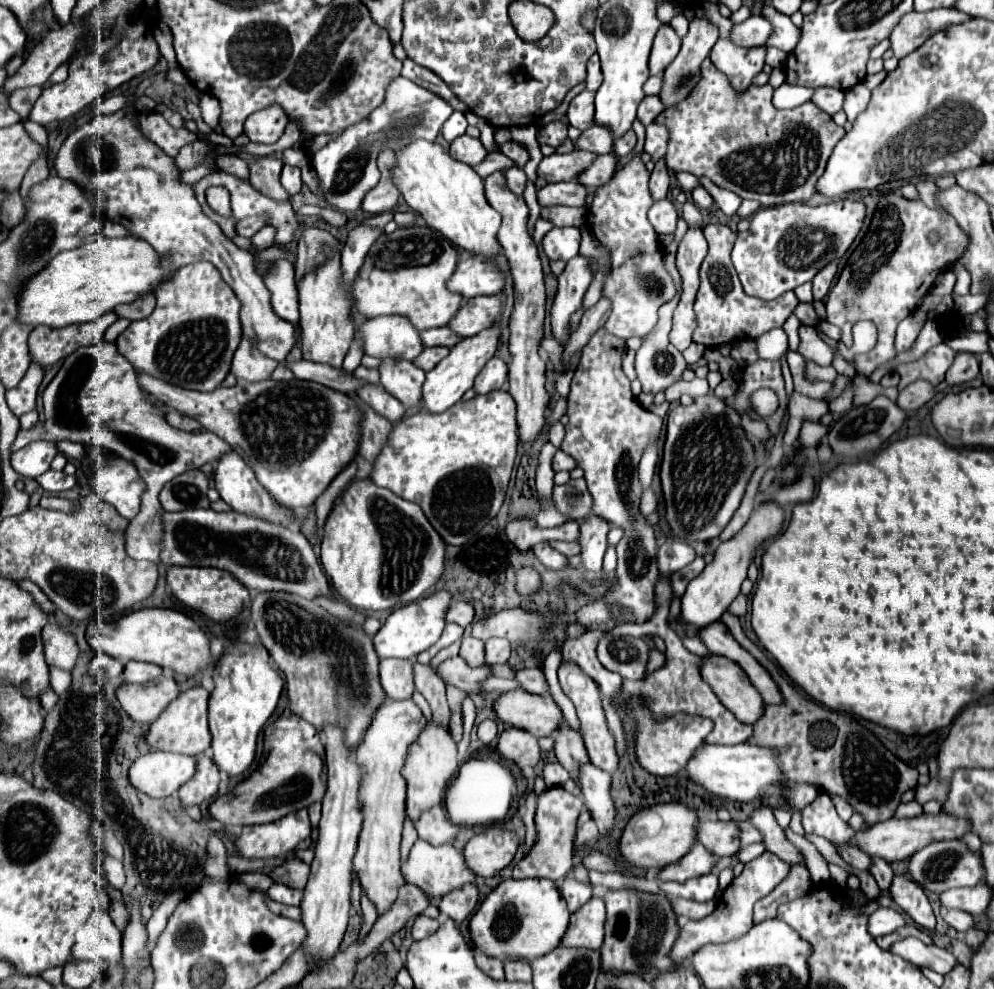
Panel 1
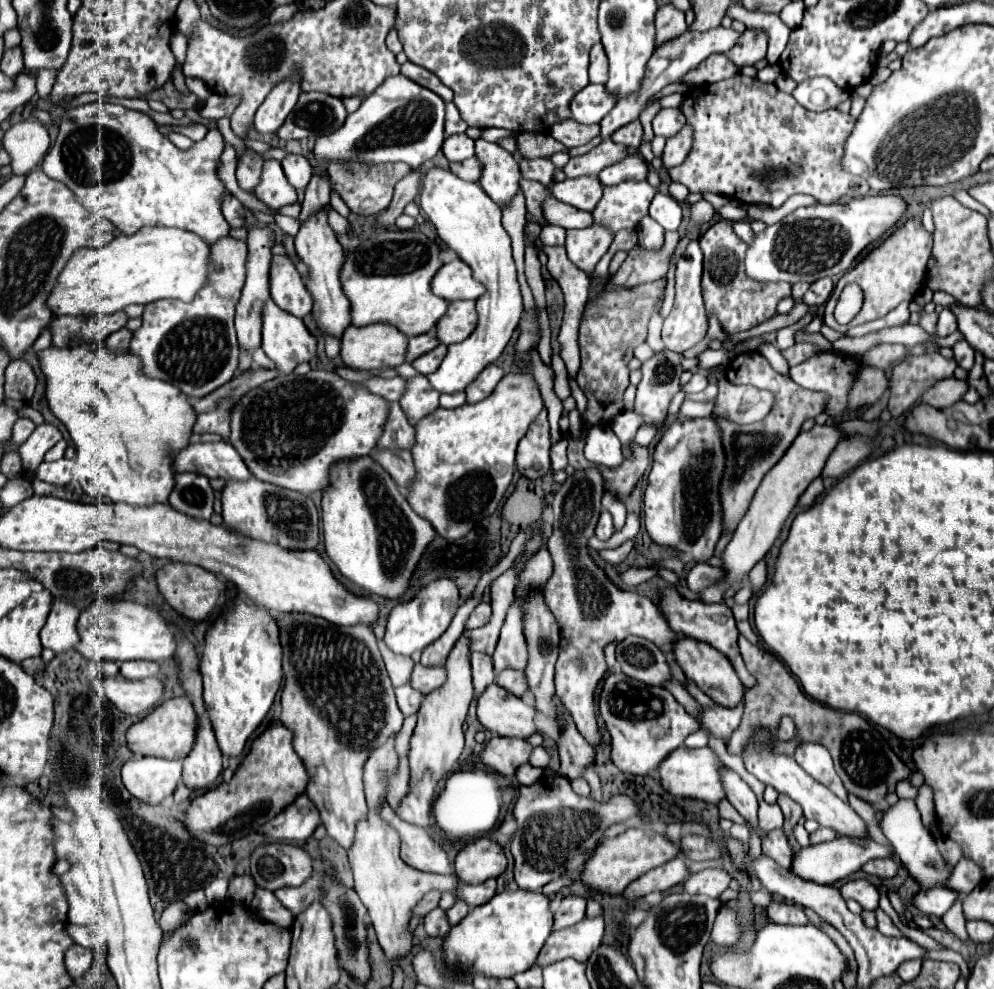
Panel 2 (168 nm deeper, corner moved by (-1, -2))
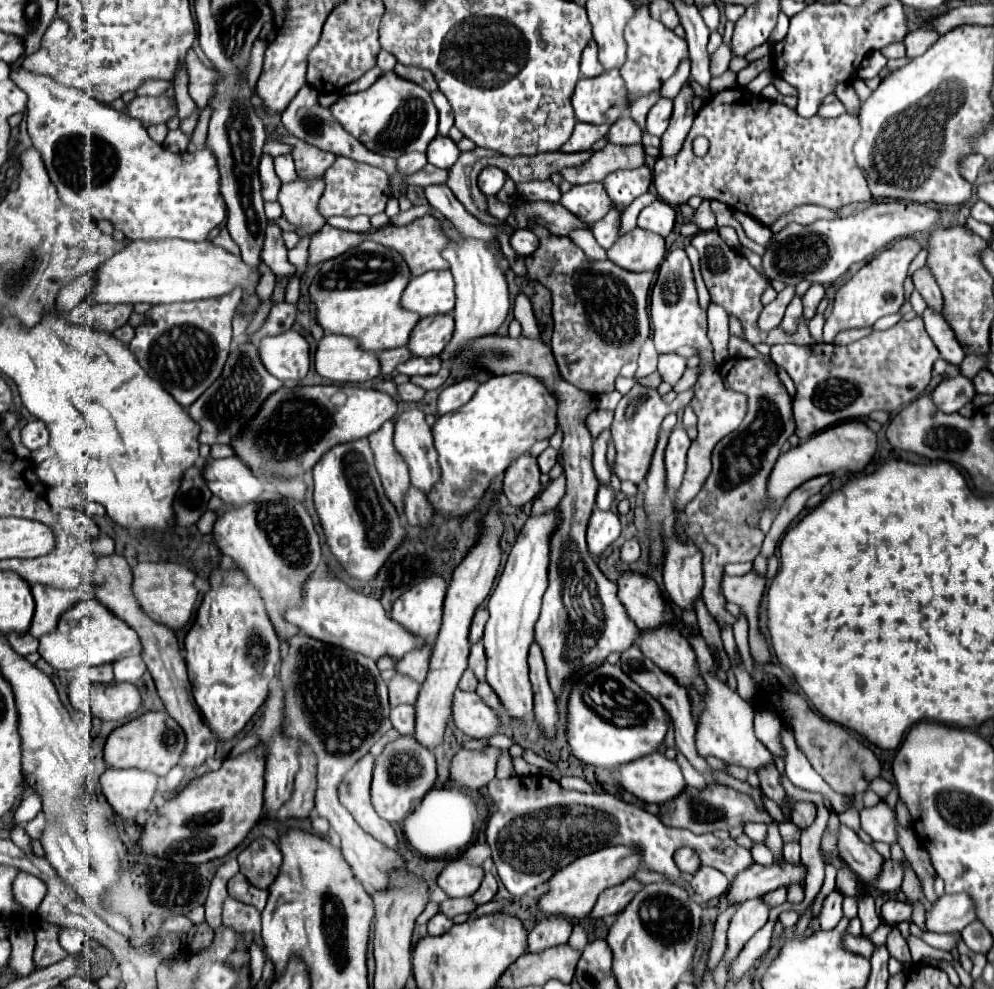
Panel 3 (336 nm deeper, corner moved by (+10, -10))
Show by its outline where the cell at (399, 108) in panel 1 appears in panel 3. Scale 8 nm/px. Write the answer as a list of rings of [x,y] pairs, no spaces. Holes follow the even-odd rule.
[[[393,72],[383,74],[363,92],[345,94],[331,106],[331,112],[349,134],[365,144],[365,148],[391,158],[399,158],[401,154],[413,150],[425,152],[437,134],[437,108],[429,92],[395,76]]]

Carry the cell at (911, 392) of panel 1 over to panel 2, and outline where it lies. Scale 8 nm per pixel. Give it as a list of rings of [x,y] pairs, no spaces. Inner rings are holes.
[[[946,378],[936,382],[932,388],[928,388],[922,394],[922,402],[932,404],[934,408],[948,408],[950,404],[956,404],[962,400],[962,396],[968,390],[968,382],[966,380],[956,380],[956,378]]]

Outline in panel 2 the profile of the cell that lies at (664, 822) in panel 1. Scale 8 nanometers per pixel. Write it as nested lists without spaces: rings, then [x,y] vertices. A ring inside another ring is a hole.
[[[638,826],[638,828],[628,828],[626,832],[614,836],[614,838],[604,838],[592,852],[592,856],[584,862],[584,870],[580,874],[582,884],[586,884],[590,890],[600,892],[600,894],[620,894],[632,880],[640,878],[648,870],[668,862],[674,858],[678,848],[668,842],[662,834],[650,830],[648,826]]]

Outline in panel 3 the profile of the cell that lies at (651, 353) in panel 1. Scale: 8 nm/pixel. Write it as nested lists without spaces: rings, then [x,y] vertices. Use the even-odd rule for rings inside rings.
[[[635,384],[631,392],[621,398],[615,410],[615,420],[611,424],[611,436],[617,448],[617,460],[615,460],[613,470],[621,480],[631,480],[633,484],[641,484],[645,480],[645,474],[649,470],[649,462],[657,444],[657,430],[661,426],[661,420],[669,412],[671,412],[671,404],[667,404],[657,394],[657,388]]]

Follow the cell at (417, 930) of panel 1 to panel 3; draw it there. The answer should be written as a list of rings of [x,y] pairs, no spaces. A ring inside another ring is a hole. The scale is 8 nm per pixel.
[[[437,914],[437,916],[433,916],[433,918],[427,922],[427,934],[429,934],[429,936],[441,936],[441,934],[445,934],[451,926],[453,926],[451,918],[447,918],[447,916],[443,916],[443,914]]]

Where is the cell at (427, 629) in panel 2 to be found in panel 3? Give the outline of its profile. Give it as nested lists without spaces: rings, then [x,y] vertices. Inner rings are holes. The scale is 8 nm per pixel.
[[[425,578],[395,600],[389,616],[391,620],[397,620],[397,624],[401,624],[407,632],[419,636],[419,640],[433,642],[441,628],[445,592],[447,582],[443,578]]]

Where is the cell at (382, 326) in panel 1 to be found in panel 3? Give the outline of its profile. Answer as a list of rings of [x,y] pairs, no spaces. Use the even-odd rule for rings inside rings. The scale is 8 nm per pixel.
[[[325,334],[317,346],[315,370],[337,384],[363,384],[381,376],[381,362],[377,354],[361,350],[359,340]]]

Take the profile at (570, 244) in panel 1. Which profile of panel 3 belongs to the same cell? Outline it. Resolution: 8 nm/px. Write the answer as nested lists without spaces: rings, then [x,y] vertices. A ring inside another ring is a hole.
[[[515,230],[511,236],[511,246],[521,256],[531,256],[539,244],[539,238],[531,230]]]

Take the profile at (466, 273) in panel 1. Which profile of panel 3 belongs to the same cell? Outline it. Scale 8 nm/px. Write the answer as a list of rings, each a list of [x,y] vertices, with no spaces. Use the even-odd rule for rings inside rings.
[[[431,270],[411,278],[401,298],[403,308],[419,316],[445,314],[455,308],[453,276],[449,270]]]

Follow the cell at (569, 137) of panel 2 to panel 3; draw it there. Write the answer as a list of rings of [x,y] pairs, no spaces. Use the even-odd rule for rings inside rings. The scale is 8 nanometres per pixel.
[[[575,124],[571,138],[561,146],[561,152],[581,152],[589,150],[591,144],[607,134],[609,126],[595,126],[595,124]]]

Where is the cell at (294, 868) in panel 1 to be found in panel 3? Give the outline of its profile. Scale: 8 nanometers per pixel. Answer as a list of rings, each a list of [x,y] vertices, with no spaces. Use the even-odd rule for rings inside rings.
[[[259,838],[251,842],[241,854],[239,854],[239,866],[241,874],[257,888],[267,890],[273,880],[281,872],[283,856],[281,850],[267,838]]]

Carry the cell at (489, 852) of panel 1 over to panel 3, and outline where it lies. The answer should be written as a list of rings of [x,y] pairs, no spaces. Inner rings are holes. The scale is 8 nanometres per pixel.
[[[453,860],[443,868],[443,872],[437,878],[437,884],[449,898],[465,898],[479,888],[481,880],[483,880],[481,866]]]

